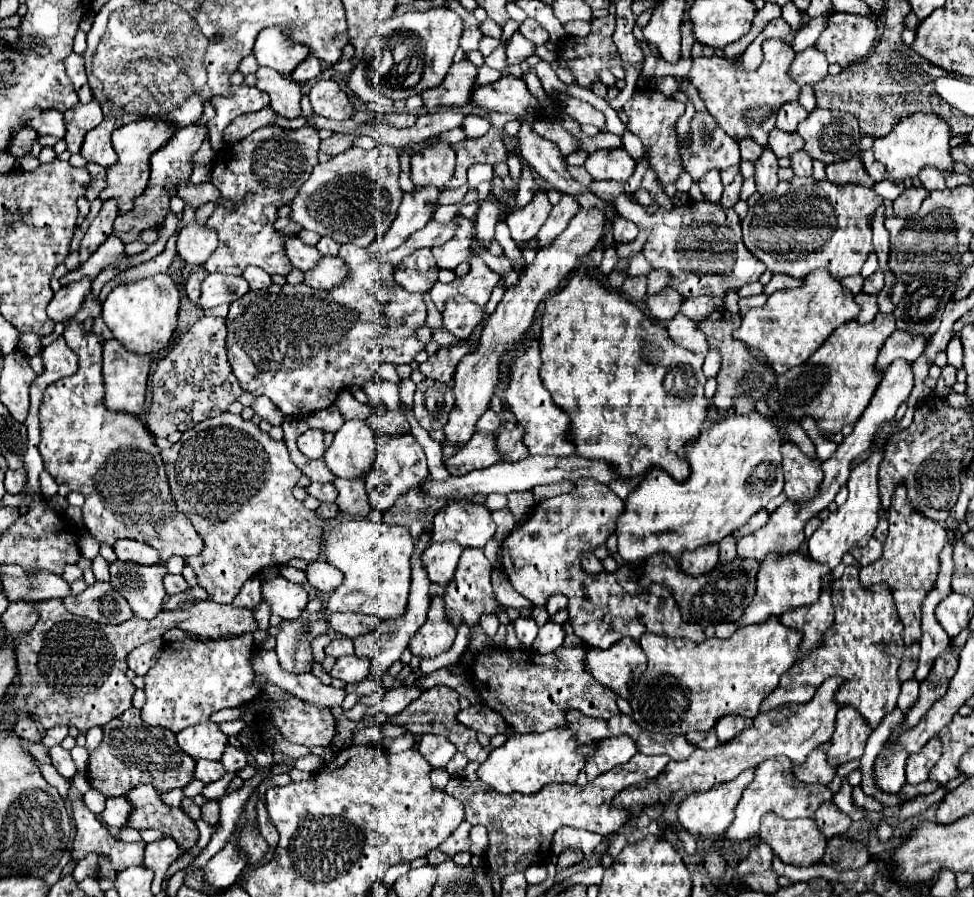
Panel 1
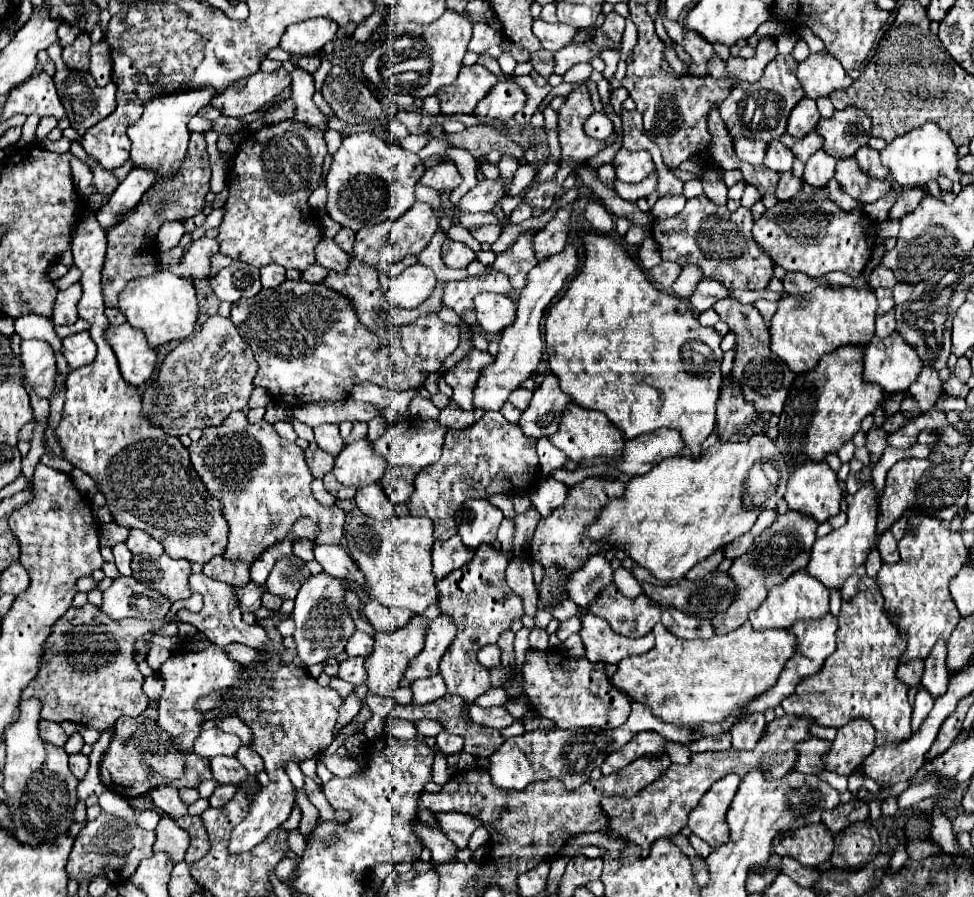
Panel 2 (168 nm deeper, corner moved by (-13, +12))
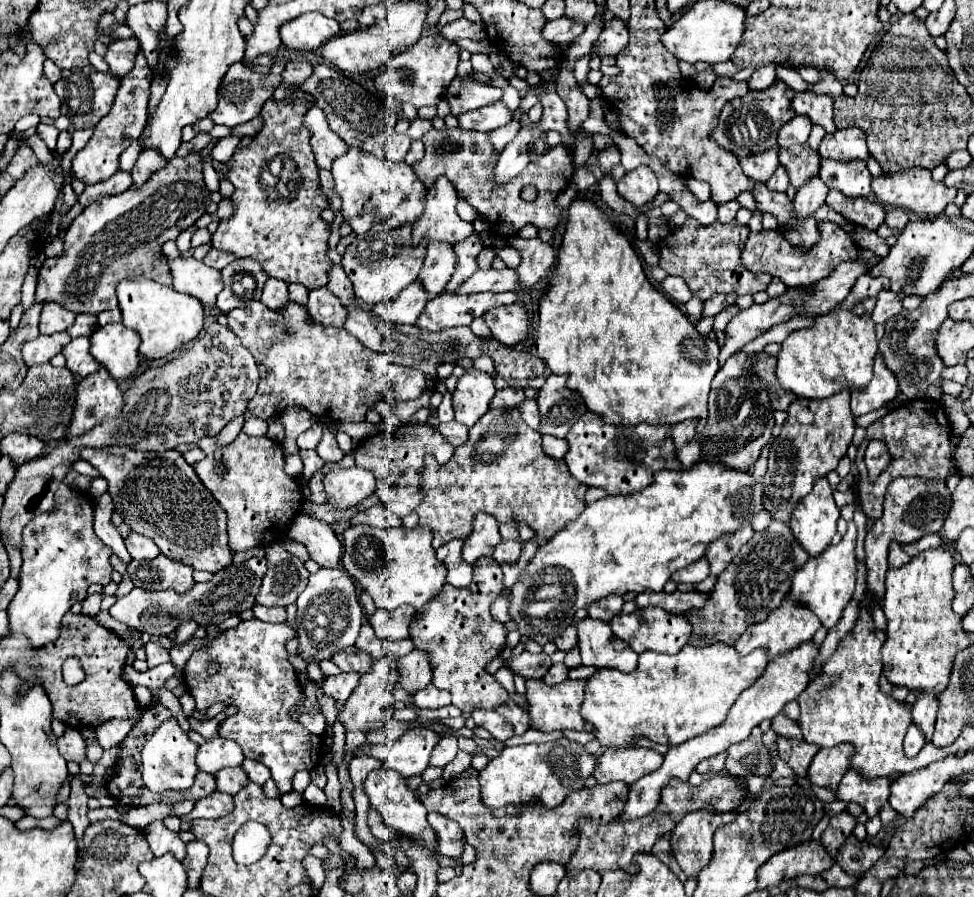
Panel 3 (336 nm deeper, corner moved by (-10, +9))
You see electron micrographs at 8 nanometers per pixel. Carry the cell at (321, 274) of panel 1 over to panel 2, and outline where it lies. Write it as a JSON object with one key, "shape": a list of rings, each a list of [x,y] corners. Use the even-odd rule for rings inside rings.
{"shape":[[[354,257],[350,259],[350,267],[348,267],[348,273],[340,275],[340,273],[334,273],[330,271],[324,285],[332,291],[338,291],[340,295],[344,295],[350,303],[352,303],[352,309],[356,311],[356,317],[360,319],[360,323],[364,323],[364,327],[370,327],[372,331],[376,331],[376,335],[380,335],[382,343],[388,345],[388,337],[386,337],[386,331],[390,329],[400,329],[402,325],[410,325],[414,323],[420,315],[428,315],[432,313],[434,309],[440,311],[440,297],[442,297],[442,285],[438,285],[432,293],[432,297],[416,309],[416,313],[406,313],[406,311],[400,311],[400,309],[394,309],[392,305],[386,303],[386,297],[380,293],[380,283],[378,283],[378,275],[372,267],[364,267],[360,261],[356,261]]]}

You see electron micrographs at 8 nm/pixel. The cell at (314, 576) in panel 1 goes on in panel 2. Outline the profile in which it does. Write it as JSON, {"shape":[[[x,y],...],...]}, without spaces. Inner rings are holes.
{"shape":[[[316,545],[314,555],[328,575],[356,581],[358,585],[364,583],[364,575],[360,573],[356,563],[350,559],[350,555],[340,545]]]}

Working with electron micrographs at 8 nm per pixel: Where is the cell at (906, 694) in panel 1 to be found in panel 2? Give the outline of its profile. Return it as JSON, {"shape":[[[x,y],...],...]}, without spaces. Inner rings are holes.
{"shape":[[[918,685],[918,695],[916,695],[916,701],[914,701],[914,713],[912,713],[912,731],[920,729],[920,723],[924,723],[924,719],[928,717],[932,703],[934,703],[934,699],[928,695],[928,691],[924,691]]]}

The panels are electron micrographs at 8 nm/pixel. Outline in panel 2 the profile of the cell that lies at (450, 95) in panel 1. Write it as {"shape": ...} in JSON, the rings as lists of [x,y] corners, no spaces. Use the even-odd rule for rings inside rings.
{"shape":[[[482,65],[462,67],[456,83],[438,91],[438,99],[442,105],[442,113],[456,115],[456,113],[472,113],[476,103],[488,95],[488,91],[498,83],[496,75],[492,75]]]}

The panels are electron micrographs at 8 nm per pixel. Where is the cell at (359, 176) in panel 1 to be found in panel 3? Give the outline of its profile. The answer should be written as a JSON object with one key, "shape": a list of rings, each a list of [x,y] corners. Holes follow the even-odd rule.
{"shape":[[[349,148],[343,156],[335,158],[331,174],[335,180],[333,190],[343,202],[343,220],[349,222],[355,234],[365,234],[375,222],[385,222],[389,228],[393,228],[405,222],[413,224],[421,216],[421,188],[425,186],[405,162],[379,160],[361,148]]]}

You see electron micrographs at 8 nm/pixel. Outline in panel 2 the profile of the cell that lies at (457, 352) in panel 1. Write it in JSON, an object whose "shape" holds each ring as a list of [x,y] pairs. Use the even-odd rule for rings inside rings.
{"shape":[[[470,349],[470,353],[456,363],[456,367],[448,369],[444,373],[444,381],[452,387],[454,403],[462,411],[474,411],[472,407],[472,391],[476,387],[476,379],[480,377],[480,371],[492,363],[492,355],[482,353],[478,349]]]}

